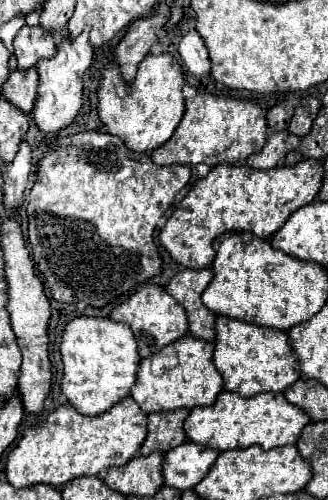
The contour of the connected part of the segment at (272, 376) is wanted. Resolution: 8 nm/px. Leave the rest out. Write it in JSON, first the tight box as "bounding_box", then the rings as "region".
{"bounding_box":[214,317,300,397],"region":[[[232,317],[216,319],[214,365],[218,367],[224,379],[224,389],[234,391],[242,397],[252,397],[264,391],[282,393],[300,379],[298,357],[292,351],[286,331],[268,329],[268,327],[238,321]]]}

